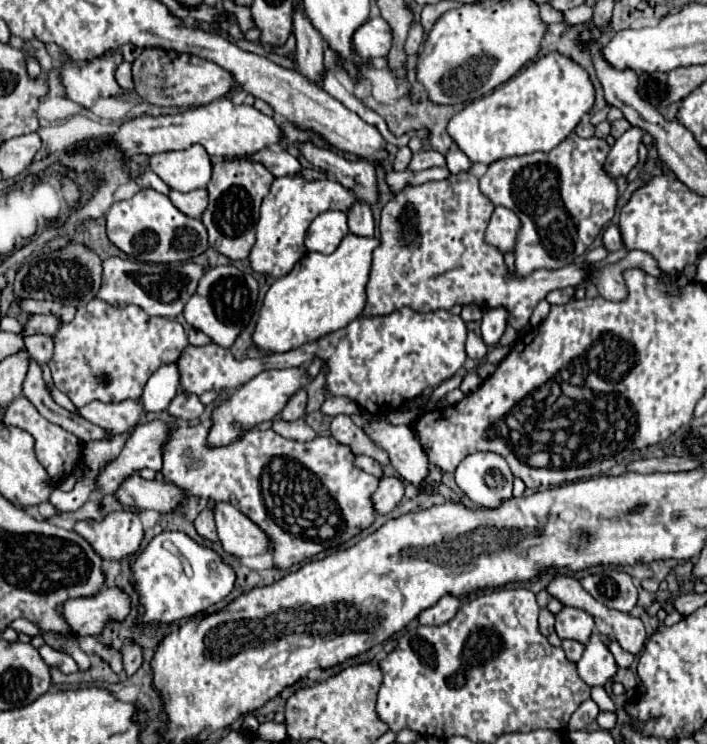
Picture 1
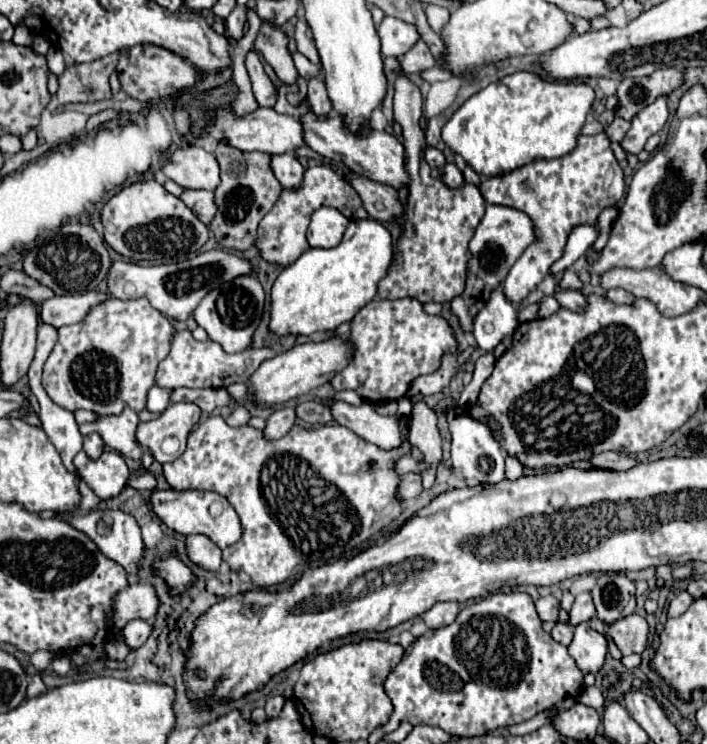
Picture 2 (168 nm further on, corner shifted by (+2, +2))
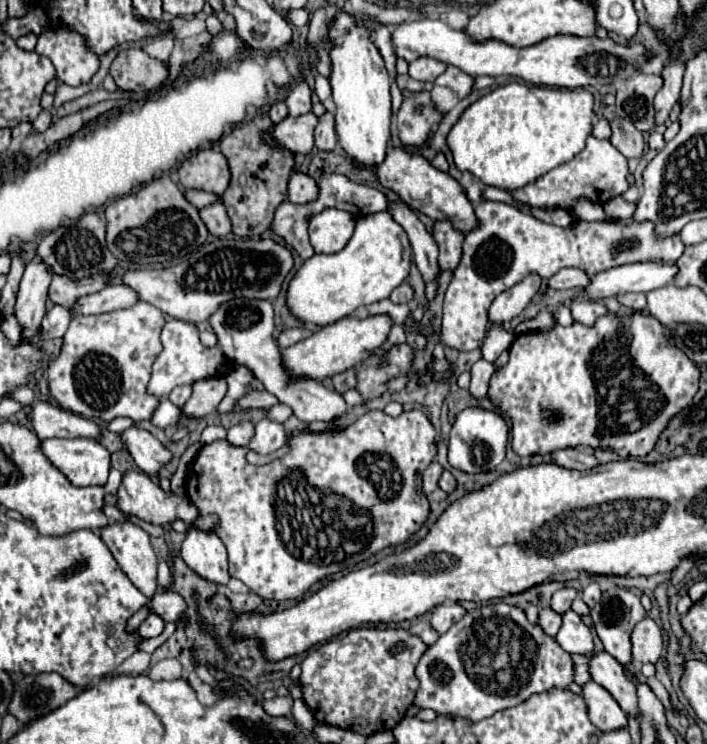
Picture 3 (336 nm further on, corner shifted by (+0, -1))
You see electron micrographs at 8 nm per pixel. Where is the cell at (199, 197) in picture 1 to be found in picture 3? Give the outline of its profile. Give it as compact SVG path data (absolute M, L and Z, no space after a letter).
M211 203L211 207L199 209L199 215L211 235L225 237L231 233L231 223L229 223L229 217L227 217L223 203Z

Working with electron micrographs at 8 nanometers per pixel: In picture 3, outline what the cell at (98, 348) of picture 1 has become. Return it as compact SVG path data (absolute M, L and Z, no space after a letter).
M147 301L111 313L71 319L61 351L45 371L51 397L65 411L85 419L111 421L129 417L135 423L151 419L159 399L147 391L147 383L155 355L159 355L159 331L163 323L163 313Z

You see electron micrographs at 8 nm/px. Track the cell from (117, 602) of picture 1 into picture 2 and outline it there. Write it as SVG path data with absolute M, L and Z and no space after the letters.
M129 584L117 594L113 616L107 620L107 624L121 630L129 620L135 618L151 622L157 616L159 606L159 596L151 584Z

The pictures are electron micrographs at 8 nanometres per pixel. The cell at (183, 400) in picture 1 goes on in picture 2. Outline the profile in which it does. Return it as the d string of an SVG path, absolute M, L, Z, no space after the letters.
M175 388L171 392L171 402L195 402L203 412L213 412L231 400L225 388Z

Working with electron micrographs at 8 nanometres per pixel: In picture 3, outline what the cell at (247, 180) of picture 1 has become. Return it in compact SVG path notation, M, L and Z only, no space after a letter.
M257 115L249 123L237 125L231 133L219 139L221 153L231 169L231 183L221 195L227 215L231 219L231 231L237 237L261 237L271 225L273 213L287 197L287 181L293 169L293 153L285 149L271 149L261 141L261 133L269 131L273 121L267 115Z

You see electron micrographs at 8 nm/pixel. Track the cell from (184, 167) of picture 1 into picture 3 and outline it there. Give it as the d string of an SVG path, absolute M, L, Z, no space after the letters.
M203 149L193 153L177 169L179 183L185 189L203 189L221 195L229 185L229 167L219 151Z

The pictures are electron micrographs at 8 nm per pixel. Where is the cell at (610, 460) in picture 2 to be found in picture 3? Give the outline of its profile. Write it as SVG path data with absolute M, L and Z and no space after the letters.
M575 447L575 449L561 449L553 453L553 459L557 465L577 471L587 471L599 465L597 457L593 455L593 449L589 447Z

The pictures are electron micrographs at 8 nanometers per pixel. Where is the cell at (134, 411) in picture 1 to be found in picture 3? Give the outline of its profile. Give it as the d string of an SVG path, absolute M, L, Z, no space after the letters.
M137 425L125 429L121 433L121 441L135 459L137 467L147 475L157 475L159 467L171 459L171 453L147 429L141 429Z

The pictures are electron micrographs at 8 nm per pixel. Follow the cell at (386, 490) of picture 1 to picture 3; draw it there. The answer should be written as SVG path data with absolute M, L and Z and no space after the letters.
M433 461L433 463L423 471L421 479L423 479L423 493L425 493L425 495L431 495L431 493L435 491L437 479L439 479L441 471L443 471L443 467L441 467L437 461Z

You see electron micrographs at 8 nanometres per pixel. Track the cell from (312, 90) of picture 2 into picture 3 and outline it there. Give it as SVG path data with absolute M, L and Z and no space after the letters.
M327 111L319 117L317 129L315 129L315 147L323 151L333 151L337 145L337 133L335 133L335 119Z

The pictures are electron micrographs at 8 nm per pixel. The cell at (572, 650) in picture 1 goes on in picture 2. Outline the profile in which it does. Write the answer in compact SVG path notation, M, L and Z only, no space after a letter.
M555 622L553 630L551 630L551 636L553 636L553 640L557 640L559 644L565 644L565 646L569 646L569 640L573 640L573 628L571 628L569 624Z

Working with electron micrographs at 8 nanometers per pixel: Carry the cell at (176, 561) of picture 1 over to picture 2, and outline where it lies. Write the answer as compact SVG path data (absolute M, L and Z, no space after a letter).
M167 556L167 558L155 560L153 568L157 568L159 574L161 574L161 578L167 580L167 584L171 586L171 594L183 592L195 580L195 576L191 574L191 570L179 558L175 558L175 556Z

